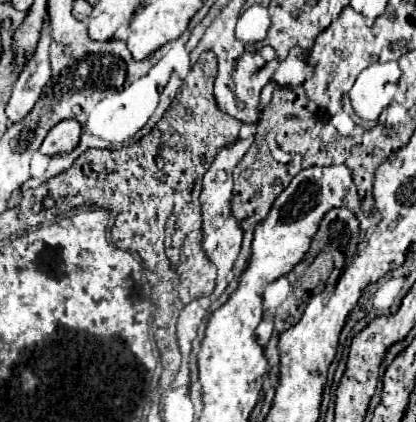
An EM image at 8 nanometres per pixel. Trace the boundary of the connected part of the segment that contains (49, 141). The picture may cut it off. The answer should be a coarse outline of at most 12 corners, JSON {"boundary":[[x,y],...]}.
{"boundary":[[63,120],[49,130],[39,150],[49,156],[79,144],[81,124]]}

